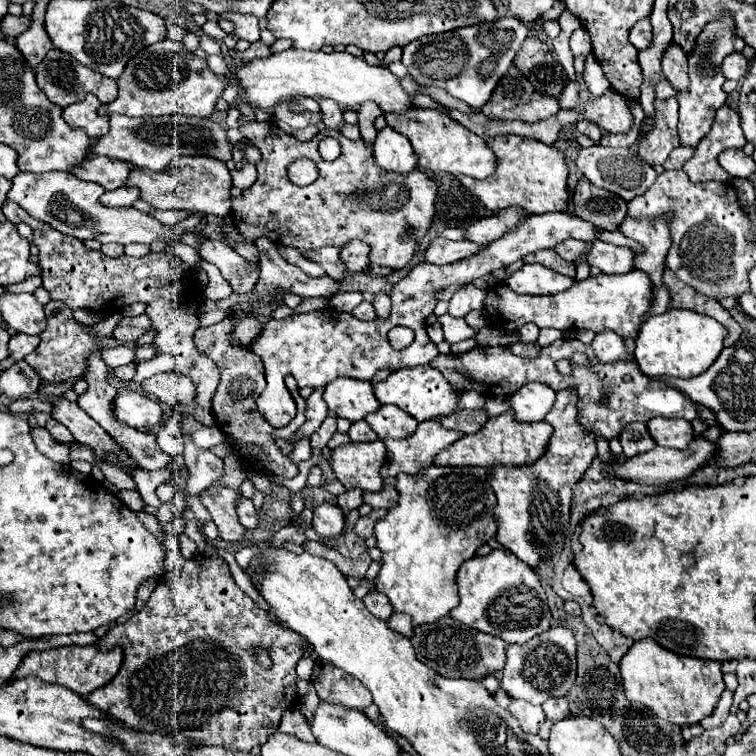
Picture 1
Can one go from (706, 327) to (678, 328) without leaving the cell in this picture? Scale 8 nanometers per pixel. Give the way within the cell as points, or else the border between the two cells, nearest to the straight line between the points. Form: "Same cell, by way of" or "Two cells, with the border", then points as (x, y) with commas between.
Same cell, by way of (693, 332)

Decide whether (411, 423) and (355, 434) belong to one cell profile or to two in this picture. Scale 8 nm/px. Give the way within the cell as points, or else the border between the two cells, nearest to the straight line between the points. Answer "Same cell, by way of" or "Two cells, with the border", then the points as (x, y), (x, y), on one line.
Two cells, with the border (364, 419), (365, 422), (367, 422), (367, 424), (369, 424), (369, 426), (377, 433), (378, 439)

